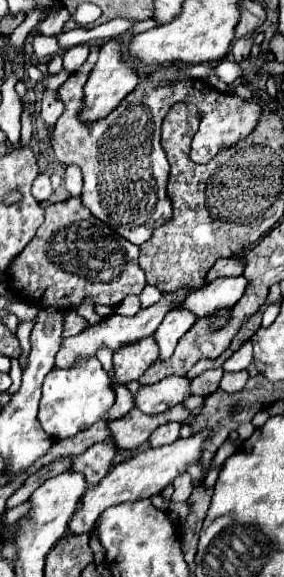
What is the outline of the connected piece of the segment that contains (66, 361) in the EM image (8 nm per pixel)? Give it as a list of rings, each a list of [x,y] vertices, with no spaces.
[[[188,288],[188,290],[178,290],[178,292],[174,292],[174,294],[164,294],[158,304],[154,304],[154,306],[150,306],[150,308],[142,308],[142,310],[140,310],[136,316],[132,316],[132,318],[120,316],[120,314],[112,314],[112,316],[100,320],[98,324],[86,326],[86,328],[84,328],[80,334],[76,334],[76,336],[64,338],[64,344],[62,344],[62,348],[60,348],[58,356],[56,356],[56,368],[72,368],[72,366],[76,364],[76,360],[96,356],[100,348],[110,348],[112,352],[116,352],[116,350],[124,348],[124,346],[128,346],[128,344],[134,344],[134,342],[138,342],[138,340],[142,340],[142,338],[152,336],[154,330],[158,328],[158,324],[162,322],[162,318],[166,316],[166,312],[172,308],[172,302],[174,302],[174,300],[182,300],[182,298],[186,296],[186,292],[190,292],[190,288]]]

